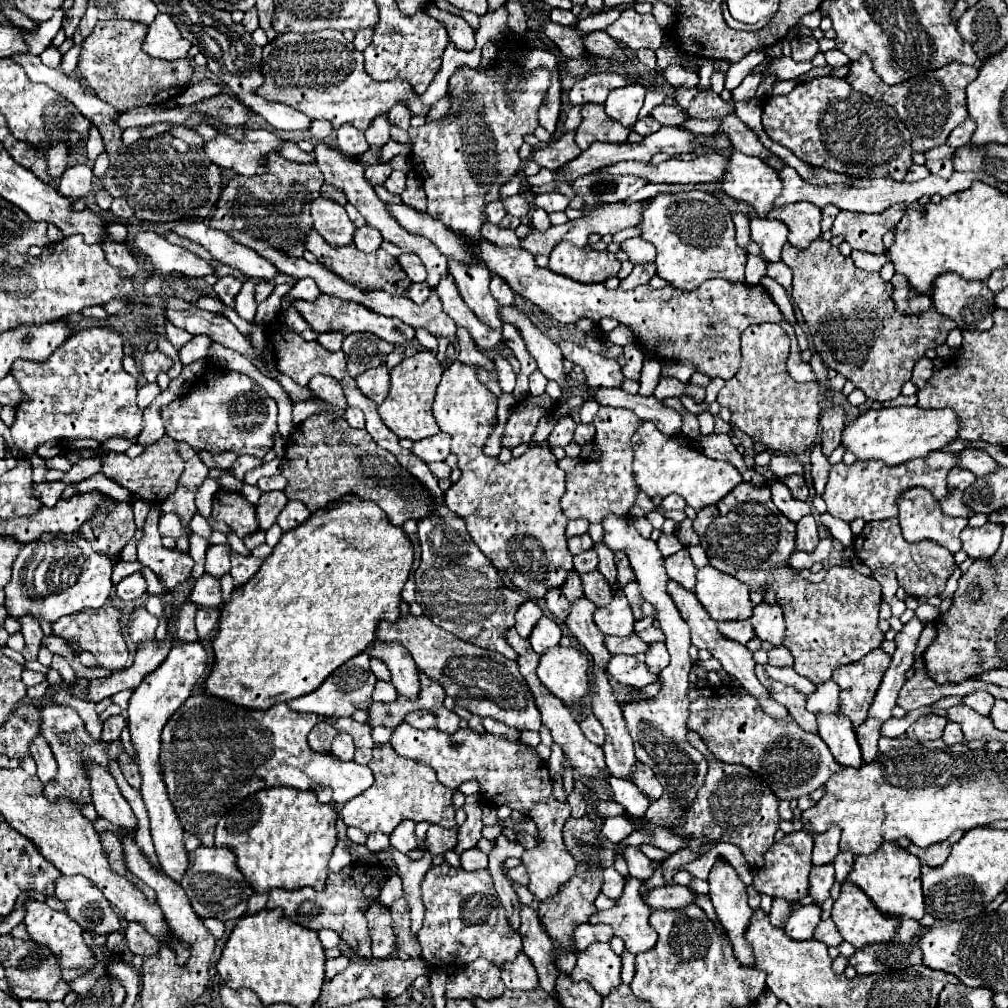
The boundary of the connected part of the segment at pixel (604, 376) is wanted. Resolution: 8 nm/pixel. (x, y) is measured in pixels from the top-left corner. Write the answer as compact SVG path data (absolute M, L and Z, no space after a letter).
M569 341L559 343L563 357L571 359L575 365L579 365L587 379L587 389L603 389L603 387L621 387L623 373L615 359L605 359L597 353L591 353L587 347L573 345Z

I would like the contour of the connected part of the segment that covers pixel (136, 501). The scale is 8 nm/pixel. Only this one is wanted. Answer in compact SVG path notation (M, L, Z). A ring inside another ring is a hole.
M133 497L131 505L133 505L133 511L135 511L135 523L137 523L137 527L143 527L145 525L145 519L147 519L147 513L151 509L151 503L149 501L143 501L139 497Z

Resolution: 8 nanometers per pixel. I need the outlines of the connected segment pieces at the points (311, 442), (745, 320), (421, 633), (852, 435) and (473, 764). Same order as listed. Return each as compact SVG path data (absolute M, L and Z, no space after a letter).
M327 409L307 417L293 429L287 439L281 473L289 481L285 487L287 499L303 501L311 513L329 501L337 501L345 493L375 501L393 525L403 525L409 519L419 521L435 509L435 499L417 477L411 477L391 453L379 449L365 429L349 427L343 417Z
M483 239L483 247L479 245L479 257L483 257L483 263L487 269L491 269L491 275L503 277L515 295L531 301L555 321L569 325L583 317L589 317L595 323L599 323L603 317L617 319L635 333L635 343L639 347L647 349L661 361L687 363L695 367L695 371L709 377L731 379L735 375L739 369L739 337L749 325L765 321L779 323L791 337L791 353L787 359L789 375L795 381L815 381L811 365L801 361L801 349L797 347L793 325L783 319L779 307L761 285L709 279L687 293L675 287L651 289L649 285L623 291L621 287L607 289L603 283L583 285L549 269L539 269L533 255L521 247L497 247Z
M401 615L395 623L381 621L377 625L377 641L381 643L399 641L401 645L405 645L405 649L415 659L417 667L427 677L433 677L433 681L439 681L445 693L453 697L457 705L469 709L473 715L491 717L517 731L541 729L537 705L531 697L531 691L527 689L527 683L523 681L523 675L519 673L517 663L503 657L501 653L471 645L469 641L461 641L453 633L435 627L435 623L429 621L425 615L421 617Z
M889 407L889 409L879 409L879 411L869 409L861 413L857 419L847 421L843 427L841 445L845 447L845 451L851 451L861 461L877 459L877 461L883 461L885 465L901 465L901 463L907 463L909 459L925 457L929 451L939 451L945 443L953 441L955 437L957 437L957 417L951 409L923 411L919 407Z
M401 723L393 729L391 741L397 755L419 761L435 769L437 779L449 787L459 789L463 781L477 779L483 785L483 797L489 805L509 805L511 809L523 813L533 819L539 827L539 845L533 851L525 851L521 861L529 871L529 891L537 897L537 901L549 901L559 893L559 889L573 877L575 859L565 851L563 845L563 825L569 819L569 805L555 801L551 795L553 779L547 771L545 761L539 759L537 751L521 741L507 741L503 737L495 737L491 733L477 735L471 729L459 729L455 735L443 733L439 729L419 731L409 723Z

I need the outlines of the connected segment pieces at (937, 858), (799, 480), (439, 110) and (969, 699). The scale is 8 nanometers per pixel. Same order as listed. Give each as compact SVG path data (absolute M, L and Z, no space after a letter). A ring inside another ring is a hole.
M955 831L947 841L941 841L941 843L929 845L929 847L925 847L925 849L923 849L923 847L917 847L915 843L907 841L905 837L897 839L897 843L899 843L901 847L905 847L909 853L917 855L917 857L919 857L919 861L921 861L923 865L937 867L937 865L943 865L943 863L947 861L947 855L951 853L951 847L953 847L961 837L963 837L963 831Z
M791 475L791 477L785 477L781 481L791 489L791 493L793 493L795 499L799 499L799 501L805 501L807 499L809 491L807 491L807 483L805 483L803 475Z
M443 97L443 99L441 99L441 101L437 101L435 105L437 105L437 107L435 107L435 111L429 111L429 115L427 115L427 121L433 121L433 119L439 119L439 117L445 117L445 115L449 113L451 101L449 101L447 97Z
M975 691L975 693L969 693L969 695L963 697L963 703L969 705L971 709L975 709L975 711L981 713L981 715L989 715L993 701L995 701L995 699L993 699L991 695L987 695L985 691Z

